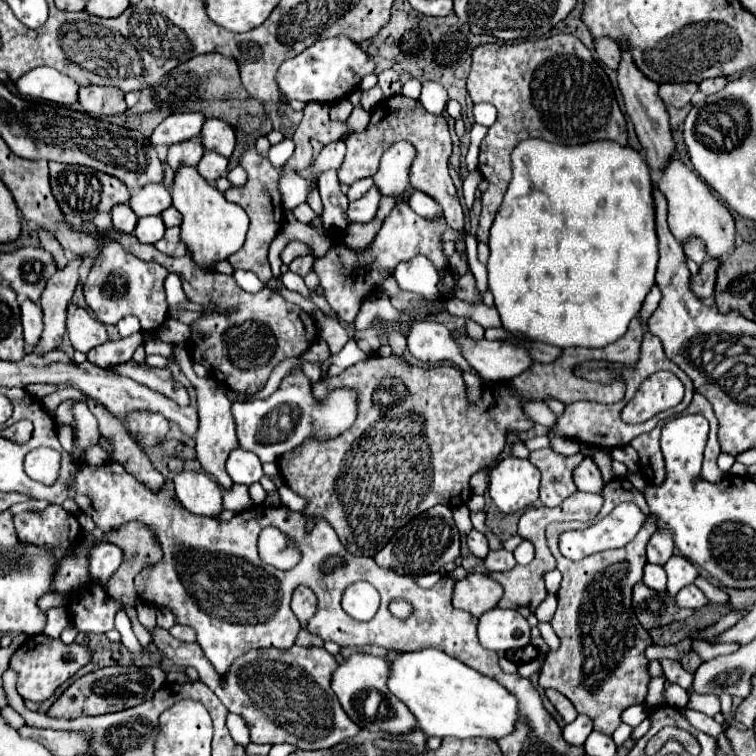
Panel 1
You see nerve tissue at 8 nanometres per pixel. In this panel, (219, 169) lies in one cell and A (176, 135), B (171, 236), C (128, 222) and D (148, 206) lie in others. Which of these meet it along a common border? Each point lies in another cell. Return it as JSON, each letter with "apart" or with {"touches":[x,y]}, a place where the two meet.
{"A":"apart","B":"apart","C":"apart","D":"apart"}

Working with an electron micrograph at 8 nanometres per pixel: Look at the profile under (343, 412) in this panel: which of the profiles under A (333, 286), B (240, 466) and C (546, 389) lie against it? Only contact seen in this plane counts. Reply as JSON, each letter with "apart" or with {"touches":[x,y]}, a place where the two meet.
{"A":"apart","B":{"touches":[252,452]},"C":{"touches":[323,397]}}

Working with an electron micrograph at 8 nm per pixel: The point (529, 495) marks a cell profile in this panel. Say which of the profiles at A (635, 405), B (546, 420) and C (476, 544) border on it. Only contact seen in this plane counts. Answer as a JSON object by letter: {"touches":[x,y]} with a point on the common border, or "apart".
{"A":"apart","B":"apart","C":"apart"}

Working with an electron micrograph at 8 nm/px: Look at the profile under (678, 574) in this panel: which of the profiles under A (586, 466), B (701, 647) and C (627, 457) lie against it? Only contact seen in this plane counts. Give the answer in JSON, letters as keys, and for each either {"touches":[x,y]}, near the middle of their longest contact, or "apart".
{"A":"apart","B":"apart","C":"apart"}

